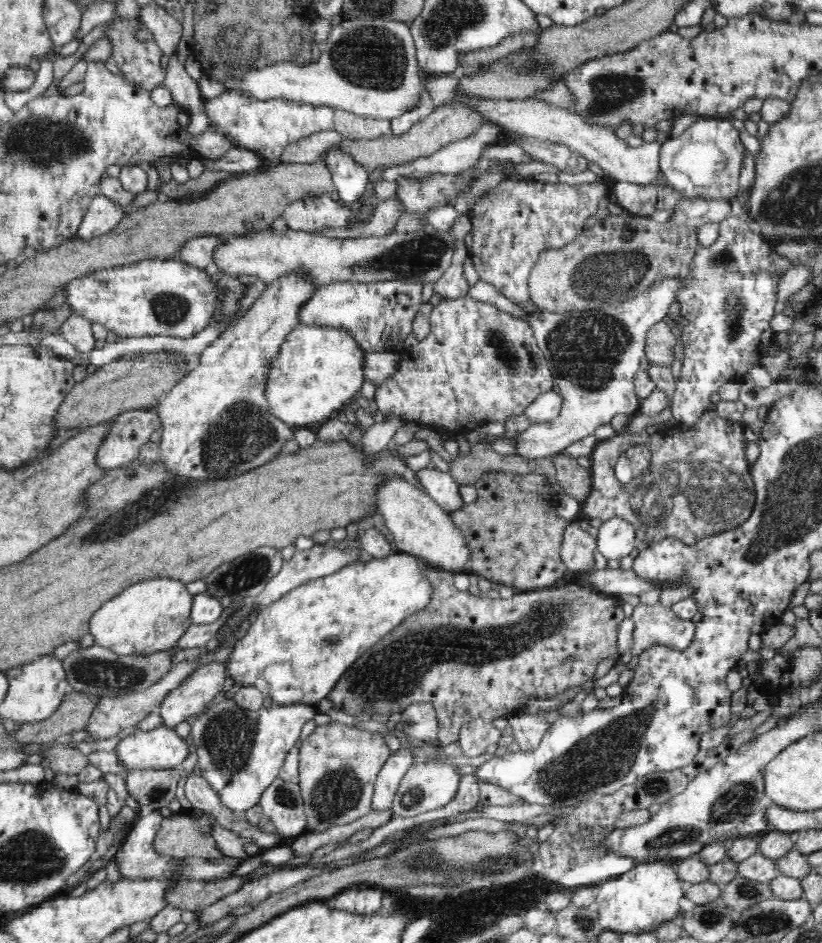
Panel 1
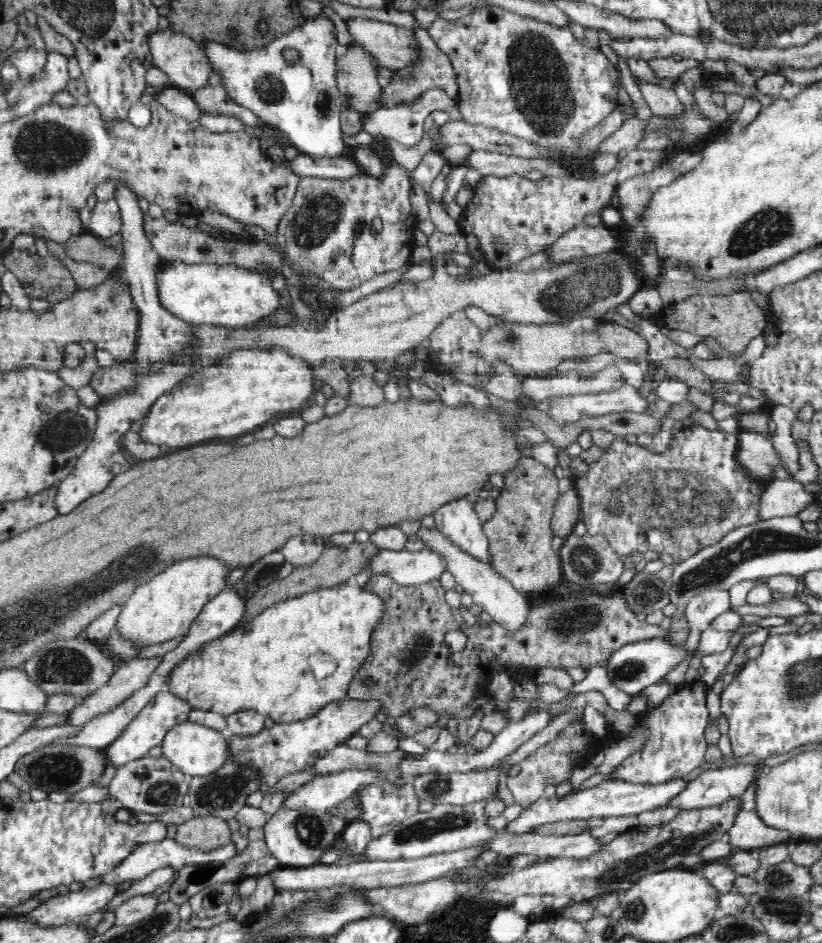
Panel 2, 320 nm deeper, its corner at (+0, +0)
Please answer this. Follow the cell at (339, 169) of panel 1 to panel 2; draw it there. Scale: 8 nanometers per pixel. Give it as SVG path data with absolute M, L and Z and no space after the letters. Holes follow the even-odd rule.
M323 9L314 18L302 20L281 38L269 42L264 50L240 50L213 40L205 40L198 45L208 56L208 63L212 64L212 74L218 74L221 77L220 84L226 89L228 97L236 105L252 111L260 122L285 132L288 142L301 154L313 157L347 155L349 149L344 147L340 127L341 96L335 82L336 49L339 45L334 23Z

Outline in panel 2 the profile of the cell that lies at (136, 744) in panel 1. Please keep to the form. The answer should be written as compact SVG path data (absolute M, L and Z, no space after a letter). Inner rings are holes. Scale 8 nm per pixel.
M186 721L171 728L161 742L163 756L176 765L178 771L190 776L208 776L220 770L226 762L232 758L228 743L230 736L227 732L222 732L208 728L202 724Z

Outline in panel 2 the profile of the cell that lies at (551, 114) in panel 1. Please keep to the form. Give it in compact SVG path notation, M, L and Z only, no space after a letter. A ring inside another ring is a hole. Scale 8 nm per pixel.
M358 16L344 23L351 37L372 53L384 68L398 71L416 62L418 49L414 47L414 39L410 40L411 30Z

